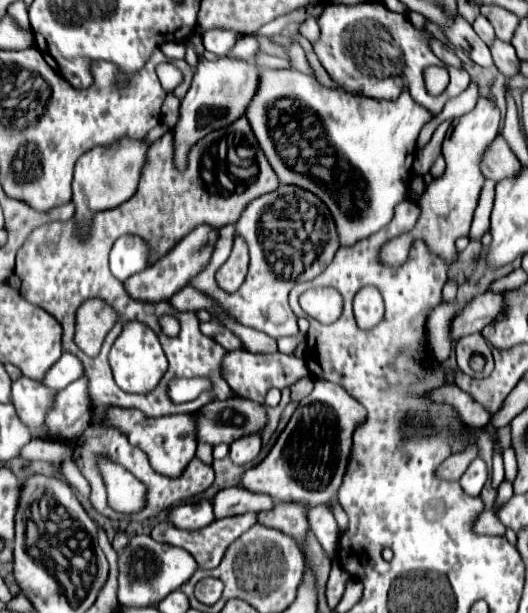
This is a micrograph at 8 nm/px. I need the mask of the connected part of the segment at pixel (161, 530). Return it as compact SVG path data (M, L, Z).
M248 512L248 514L242 514L242 516L230 516L230 518L214 520L214 522L210 522L208 526L204 526L204 528L200 528L200 530L180 530L180 528L176 528L176 526L170 524L170 522L160 522L160 524L156 524L156 526L152 528L150 536L152 536L156 542L164 542L164 544L172 544L172 546L178 546L178 548L188 550L188 552L194 556L194 560L198 562L200 568L214 568L214 566L220 564L220 560L222 560L226 548L228 548L240 534L244 534L252 524L256 524L256 518L258 518L258 514Z

